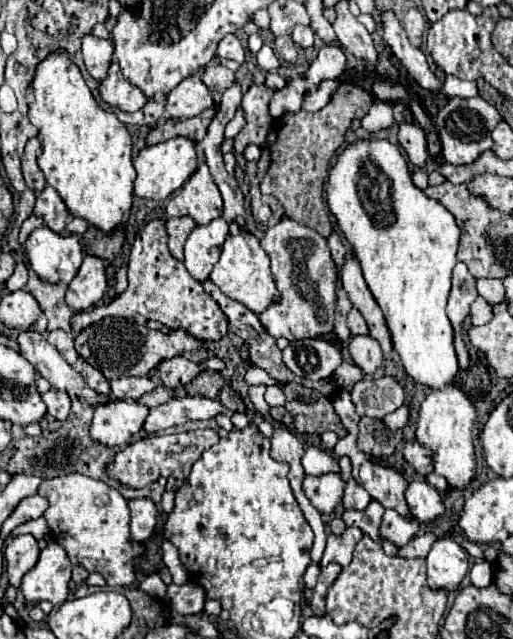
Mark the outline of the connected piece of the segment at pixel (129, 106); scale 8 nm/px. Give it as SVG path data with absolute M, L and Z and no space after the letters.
M118 63L110 65L108 77L98 85L98 93L104 103L108 103L110 107L118 107L124 113L134 113L134 111L142 109L148 101L144 97L144 93L140 93L140 89L136 89L134 85L128 85L128 81L124 81Z

